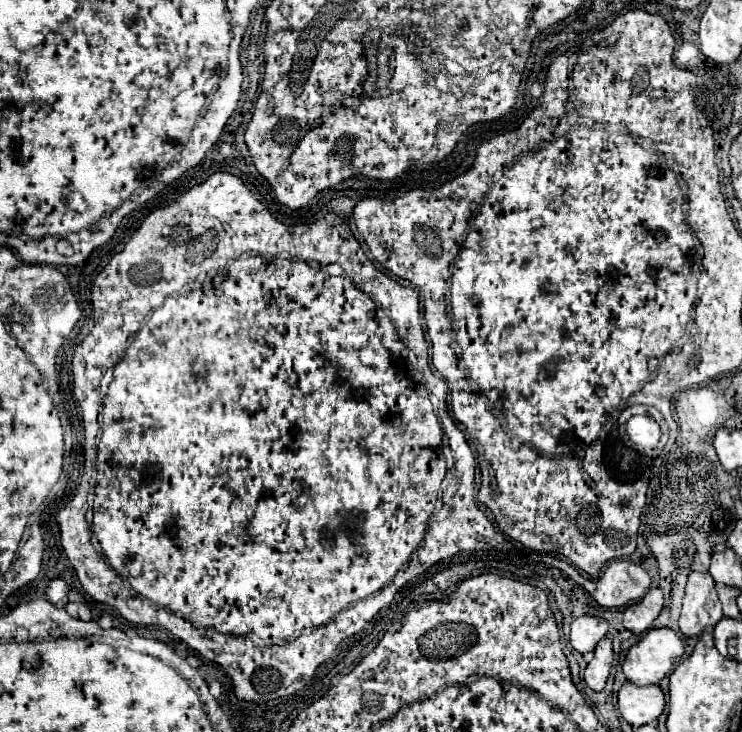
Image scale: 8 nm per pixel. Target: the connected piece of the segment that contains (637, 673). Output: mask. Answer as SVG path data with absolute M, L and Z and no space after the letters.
M655 628L641 642L629 648L623 672L637 686L659 684L683 656L683 642L671 628Z

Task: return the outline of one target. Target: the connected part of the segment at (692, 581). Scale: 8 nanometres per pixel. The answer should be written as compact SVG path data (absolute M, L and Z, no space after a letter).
M691 572L685 586L679 628L685 636L699 636L723 618L715 582L709 572Z

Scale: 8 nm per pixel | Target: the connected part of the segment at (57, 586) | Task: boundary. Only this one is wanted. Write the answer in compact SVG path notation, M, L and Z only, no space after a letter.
M61 578L51 580L49 586L47 586L47 598L49 598L53 604L61 604L61 602L67 598L67 584L65 584Z

